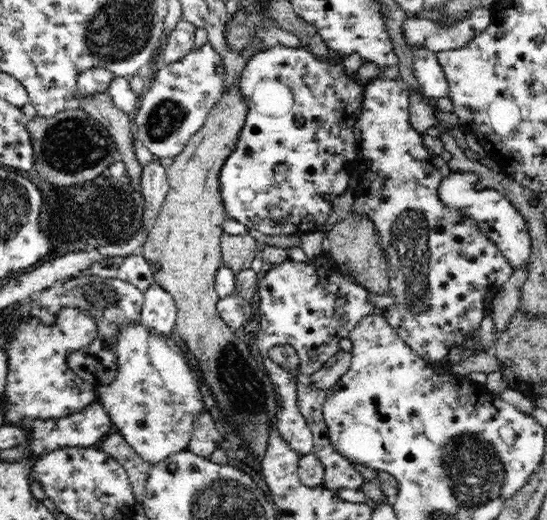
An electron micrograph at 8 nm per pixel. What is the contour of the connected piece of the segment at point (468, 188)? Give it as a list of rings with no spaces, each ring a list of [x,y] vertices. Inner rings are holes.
[[[451,172],[438,185],[438,198],[444,202],[444,206],[460,211],[461,215],[468,218],[470,222],[476,223],[477,227],[481,228],[480,230],[498,246],[504,257],[508,259],[508,265],[512,271],[520,268],[528,270],[531,256],[528,223],[505,195],[482,183],[475,172]]]

